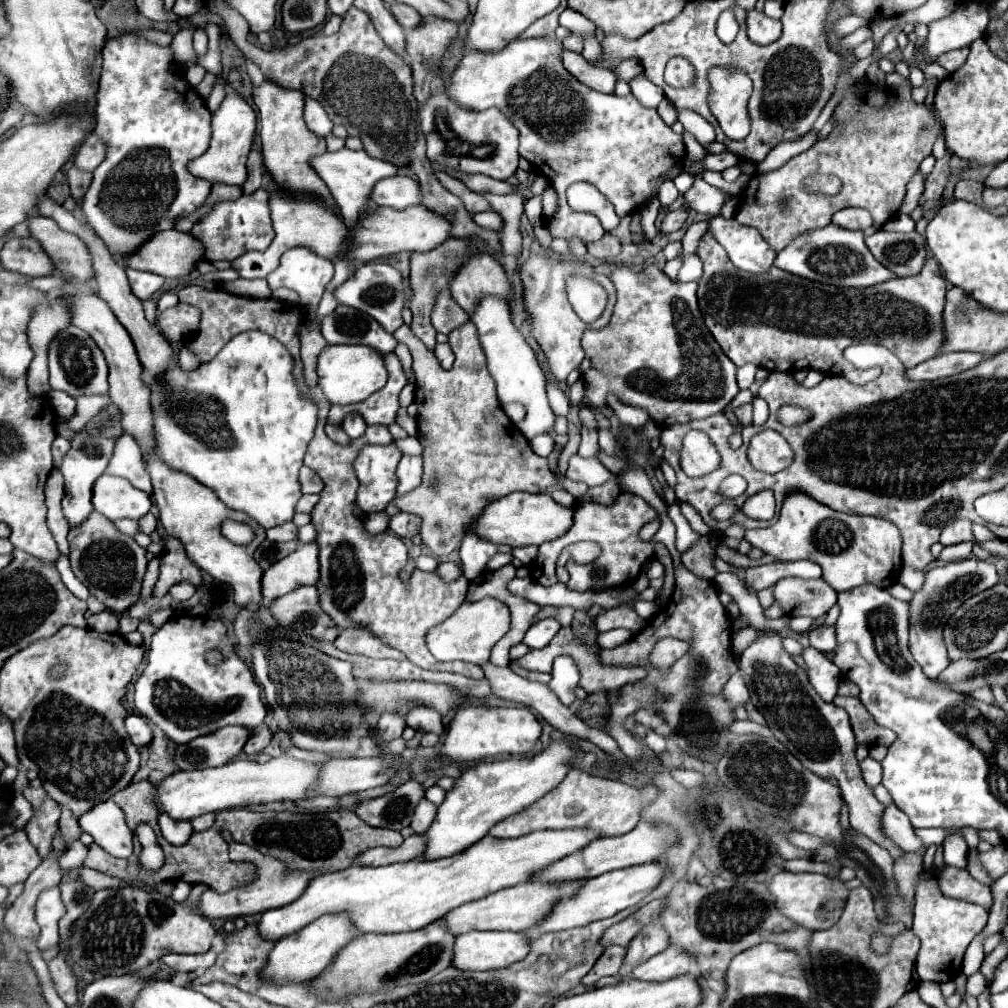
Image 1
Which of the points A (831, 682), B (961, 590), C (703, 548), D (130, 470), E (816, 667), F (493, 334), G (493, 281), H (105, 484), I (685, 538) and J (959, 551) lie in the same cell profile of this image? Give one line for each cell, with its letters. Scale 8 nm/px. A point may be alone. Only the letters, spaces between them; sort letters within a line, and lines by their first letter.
A E
B
C
D
F
G
H
I
J

